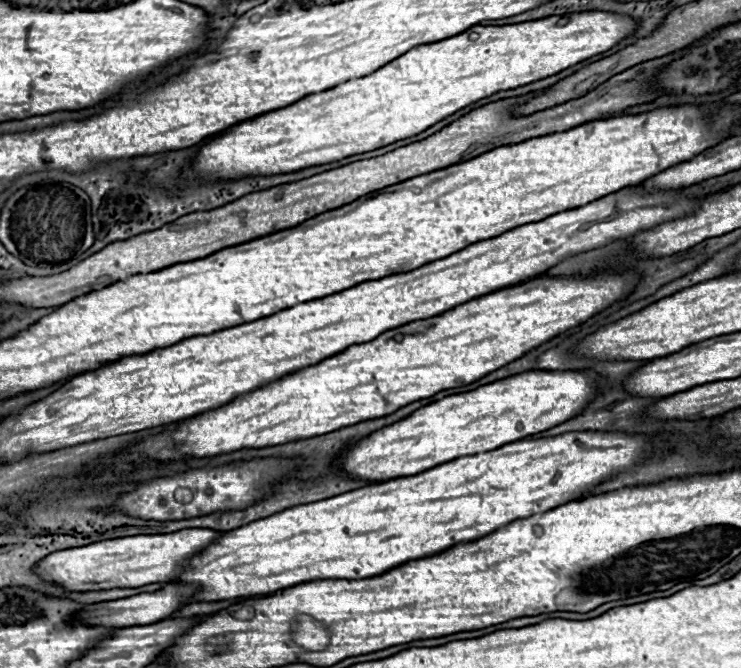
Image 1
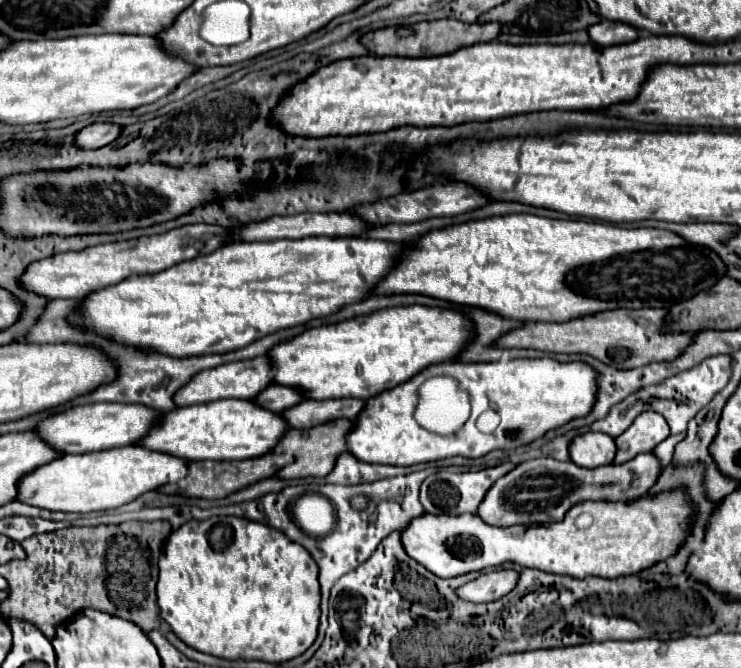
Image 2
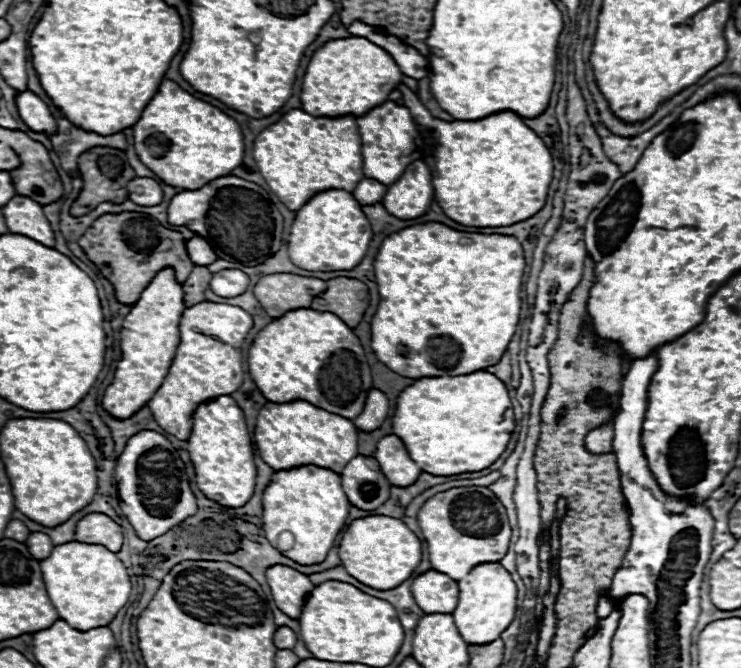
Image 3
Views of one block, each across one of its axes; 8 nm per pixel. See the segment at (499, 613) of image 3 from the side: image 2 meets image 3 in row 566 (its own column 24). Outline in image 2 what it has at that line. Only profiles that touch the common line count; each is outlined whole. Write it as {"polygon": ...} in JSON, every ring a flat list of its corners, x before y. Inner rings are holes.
{"polygon":[[122,446,88,454,64,454,62,460,52,460,18,482,18,502,58,512,102,512,136,500,140,494,156,490,166,482,180,480,186,474,186,460,148,452,138,446]]}

